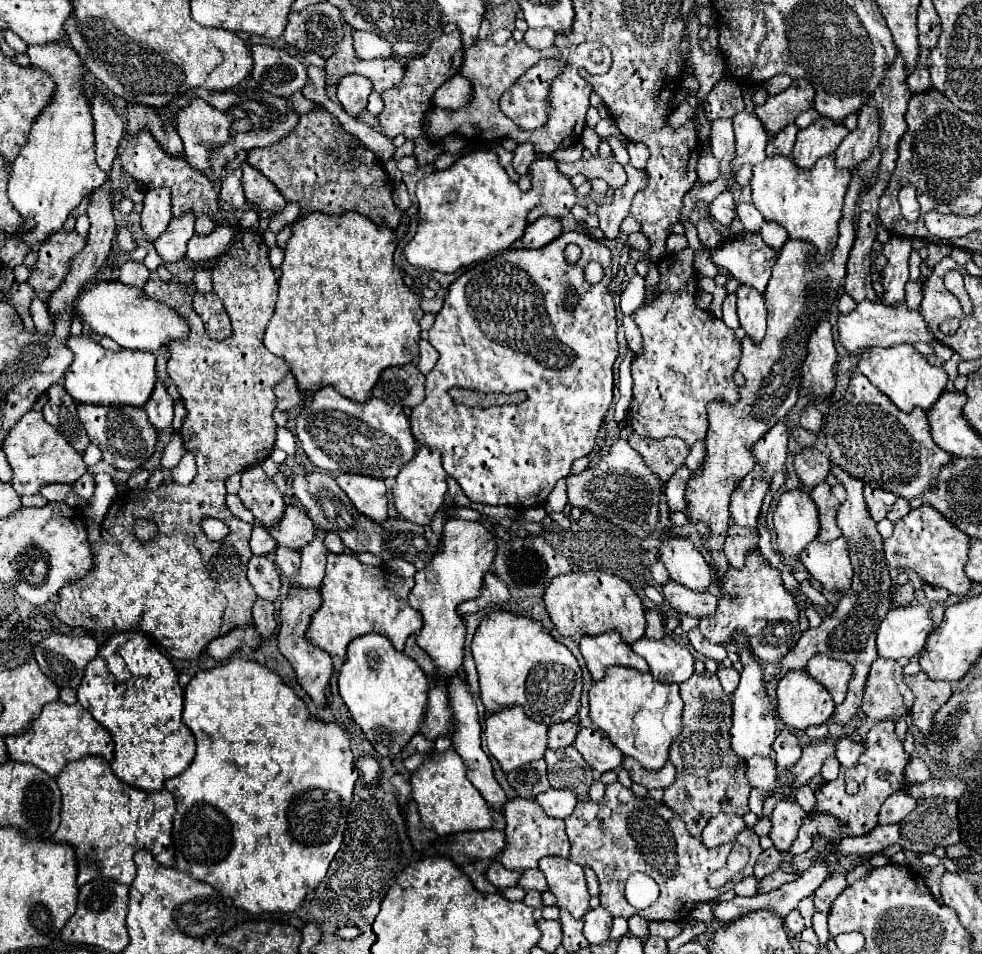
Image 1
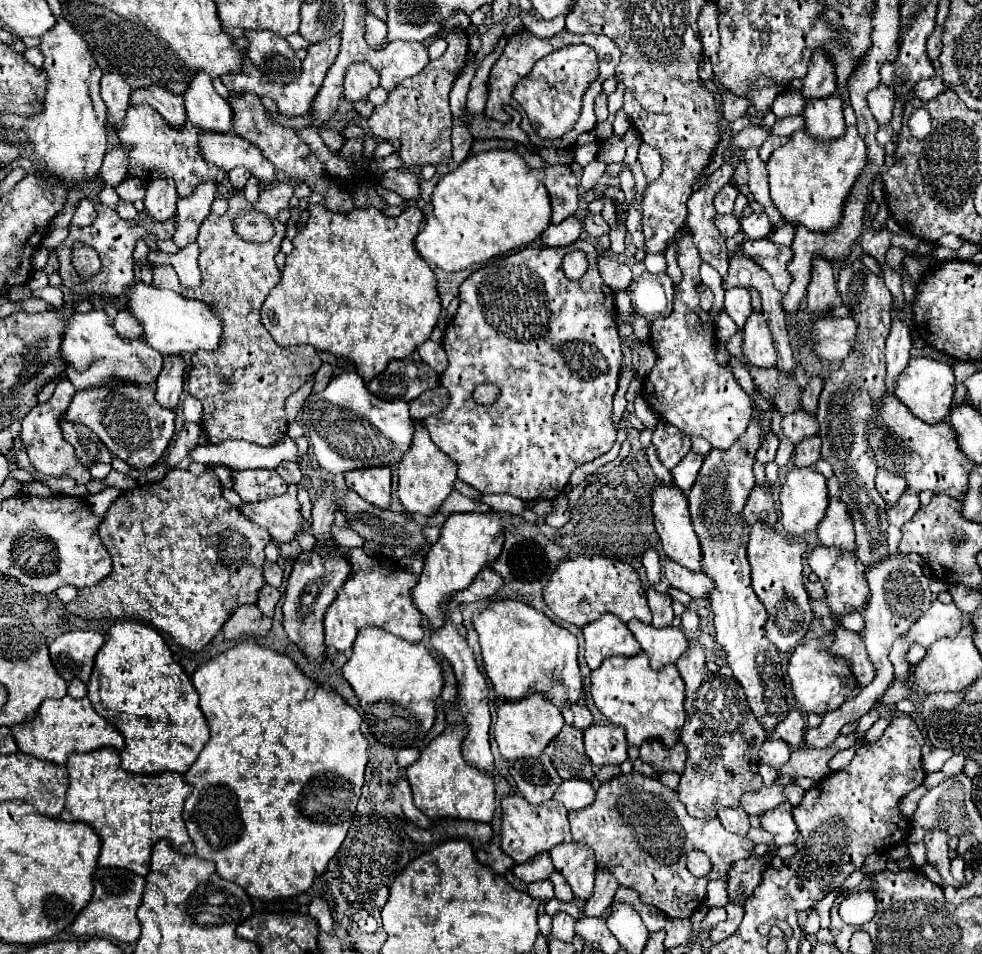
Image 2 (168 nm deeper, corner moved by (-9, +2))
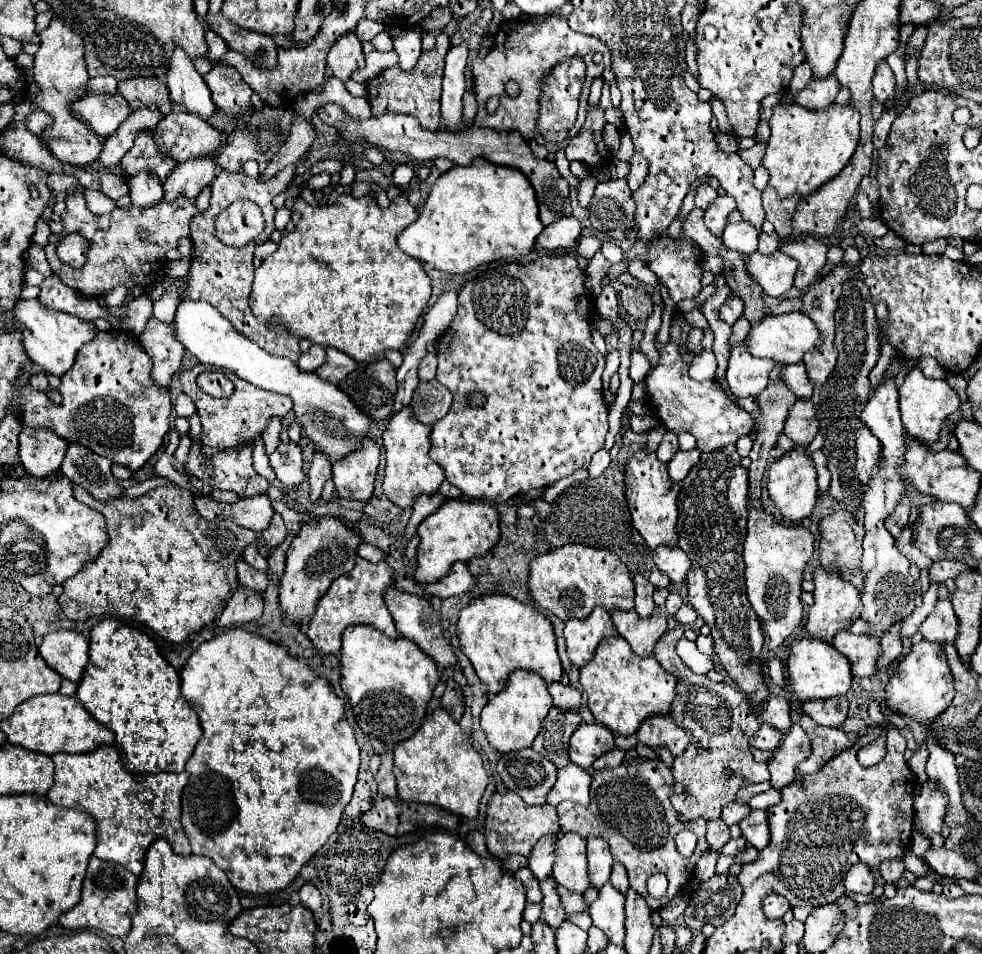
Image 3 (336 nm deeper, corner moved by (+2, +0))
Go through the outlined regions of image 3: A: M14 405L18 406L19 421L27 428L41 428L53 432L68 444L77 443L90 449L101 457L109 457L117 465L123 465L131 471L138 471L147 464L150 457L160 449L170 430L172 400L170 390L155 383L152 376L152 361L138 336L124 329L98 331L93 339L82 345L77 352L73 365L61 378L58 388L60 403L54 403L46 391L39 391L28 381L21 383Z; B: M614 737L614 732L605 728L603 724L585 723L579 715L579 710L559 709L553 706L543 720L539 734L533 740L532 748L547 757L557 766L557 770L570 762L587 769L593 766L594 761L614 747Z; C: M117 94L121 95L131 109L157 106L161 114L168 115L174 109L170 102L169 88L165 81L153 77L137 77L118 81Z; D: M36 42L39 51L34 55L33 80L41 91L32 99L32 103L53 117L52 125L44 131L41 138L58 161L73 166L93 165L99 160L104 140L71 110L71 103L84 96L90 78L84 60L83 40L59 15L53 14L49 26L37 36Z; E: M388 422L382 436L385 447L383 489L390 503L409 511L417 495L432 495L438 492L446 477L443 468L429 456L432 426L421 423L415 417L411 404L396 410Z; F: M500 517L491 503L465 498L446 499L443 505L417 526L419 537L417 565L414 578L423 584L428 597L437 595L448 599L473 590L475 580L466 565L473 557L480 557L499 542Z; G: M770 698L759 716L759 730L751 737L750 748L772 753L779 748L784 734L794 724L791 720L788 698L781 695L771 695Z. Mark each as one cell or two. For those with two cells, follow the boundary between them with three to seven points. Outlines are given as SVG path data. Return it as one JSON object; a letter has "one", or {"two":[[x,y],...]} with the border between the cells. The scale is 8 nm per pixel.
{"A":"one","B":{"two":[[583,721],[573,731],[568,741],[566,752],[570,761]]},"C":"one","D":"one","E":"one","F":{"two":[[465,562],[457,560],[441,578],[423,584]]},"G":{"two":[[760,722],[772,724],[784,733]]}}

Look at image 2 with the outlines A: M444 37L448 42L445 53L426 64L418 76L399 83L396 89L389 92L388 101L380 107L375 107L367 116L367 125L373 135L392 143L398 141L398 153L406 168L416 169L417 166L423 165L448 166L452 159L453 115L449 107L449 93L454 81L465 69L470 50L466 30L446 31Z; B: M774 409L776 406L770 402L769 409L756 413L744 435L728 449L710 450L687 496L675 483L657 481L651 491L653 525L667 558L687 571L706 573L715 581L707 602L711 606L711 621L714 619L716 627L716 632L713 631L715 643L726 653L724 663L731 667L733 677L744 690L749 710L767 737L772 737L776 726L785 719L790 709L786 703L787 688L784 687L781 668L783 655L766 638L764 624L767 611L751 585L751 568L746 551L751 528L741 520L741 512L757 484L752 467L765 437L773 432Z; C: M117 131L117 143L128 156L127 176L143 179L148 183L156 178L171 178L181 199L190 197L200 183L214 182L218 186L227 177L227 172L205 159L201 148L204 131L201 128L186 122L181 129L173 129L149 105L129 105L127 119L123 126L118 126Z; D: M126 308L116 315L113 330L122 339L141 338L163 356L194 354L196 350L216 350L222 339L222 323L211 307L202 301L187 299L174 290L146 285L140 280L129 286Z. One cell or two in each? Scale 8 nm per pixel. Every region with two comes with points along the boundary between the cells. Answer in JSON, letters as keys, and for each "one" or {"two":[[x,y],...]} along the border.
{"A":"one","B":{"two":[[687,496],[691,524],[701,549],[700,565],[702,571]]},"C":"one","D":{"two":[[124,308],[136,320],[141,330],[141,337]]}}

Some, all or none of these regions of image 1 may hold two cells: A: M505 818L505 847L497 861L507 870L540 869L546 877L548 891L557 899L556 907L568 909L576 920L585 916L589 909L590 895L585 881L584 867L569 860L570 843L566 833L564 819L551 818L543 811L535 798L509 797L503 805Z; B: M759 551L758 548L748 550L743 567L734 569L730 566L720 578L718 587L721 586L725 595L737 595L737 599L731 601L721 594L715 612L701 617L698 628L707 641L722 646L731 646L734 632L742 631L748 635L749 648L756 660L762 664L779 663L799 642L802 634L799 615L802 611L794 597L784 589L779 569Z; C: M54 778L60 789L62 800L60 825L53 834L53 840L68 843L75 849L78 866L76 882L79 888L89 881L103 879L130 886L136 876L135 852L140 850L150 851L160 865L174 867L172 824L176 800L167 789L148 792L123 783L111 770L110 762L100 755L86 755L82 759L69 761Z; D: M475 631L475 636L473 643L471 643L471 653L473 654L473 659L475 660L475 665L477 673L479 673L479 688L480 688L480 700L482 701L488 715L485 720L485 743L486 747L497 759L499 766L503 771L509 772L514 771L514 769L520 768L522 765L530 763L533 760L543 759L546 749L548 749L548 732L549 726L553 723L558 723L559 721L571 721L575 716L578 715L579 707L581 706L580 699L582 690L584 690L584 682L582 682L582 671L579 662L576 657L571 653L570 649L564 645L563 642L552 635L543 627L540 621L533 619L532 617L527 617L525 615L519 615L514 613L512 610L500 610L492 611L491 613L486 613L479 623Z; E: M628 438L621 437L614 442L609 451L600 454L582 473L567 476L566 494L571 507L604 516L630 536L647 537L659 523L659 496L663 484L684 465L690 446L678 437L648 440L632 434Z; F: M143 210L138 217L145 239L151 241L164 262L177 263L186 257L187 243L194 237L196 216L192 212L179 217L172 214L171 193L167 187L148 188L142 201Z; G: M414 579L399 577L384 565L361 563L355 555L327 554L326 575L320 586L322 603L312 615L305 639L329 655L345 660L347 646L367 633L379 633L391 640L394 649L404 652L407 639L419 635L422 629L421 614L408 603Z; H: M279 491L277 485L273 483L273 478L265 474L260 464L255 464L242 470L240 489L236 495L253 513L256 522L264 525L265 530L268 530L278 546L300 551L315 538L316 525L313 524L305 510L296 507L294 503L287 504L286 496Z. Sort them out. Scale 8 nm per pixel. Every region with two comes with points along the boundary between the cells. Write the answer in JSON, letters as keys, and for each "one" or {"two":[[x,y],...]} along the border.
{"A":{"two":[[567,858],[549,854],[538,862],[538,868]]},"B":"one","C":"one","D":{"two":[[488,714],[496,712],[501,708],[517,705],[533,720],[548,726]]},"E":{"two":[[628,440],[627,442],[640,455],[662,484]]},"F":{"two":[[173,215],[162,233],[152,242]]},"G":"one","H":{"two":[[286,503],[283,515],[278,521],[270,527],[264,527]]}}

